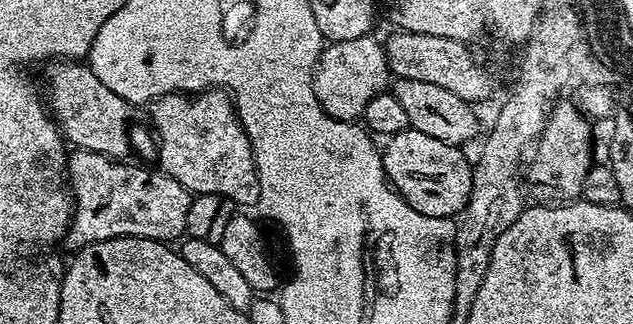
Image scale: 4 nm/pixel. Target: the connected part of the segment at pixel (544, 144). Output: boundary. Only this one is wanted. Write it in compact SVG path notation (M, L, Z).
M570 101L570 103L560 103L557 102L555 106L551 108L550 114L545 122L544 128L540 130L540 138L536 140L534 144L534 150L536 150L536 160L532 163L532 175L537 179L538 182L541 183L544 187L553 187L554 190L557 191L560 195L572 195L568 197L576 197L581 194L583 189L583 181L585 181L587 177L587 173L594 166L594 160L592 160L592 127L593 124L590 122L590 119L587 115L584 114L577 106L575 102Z

